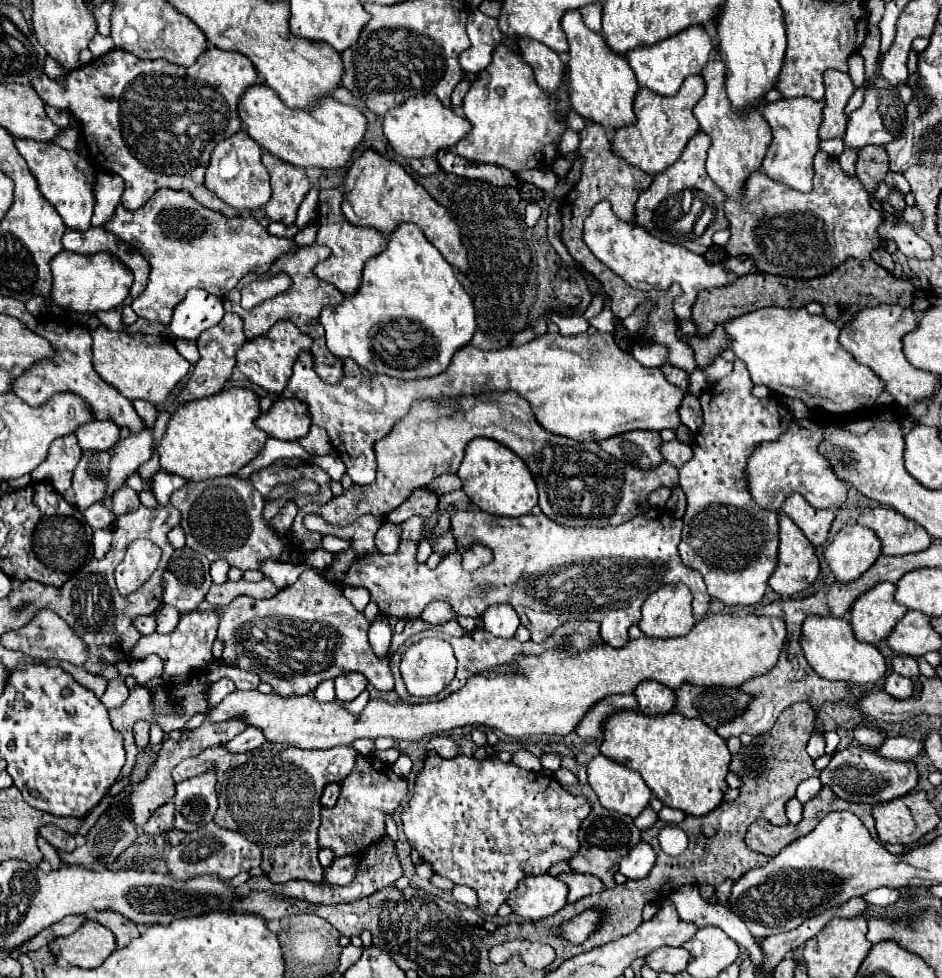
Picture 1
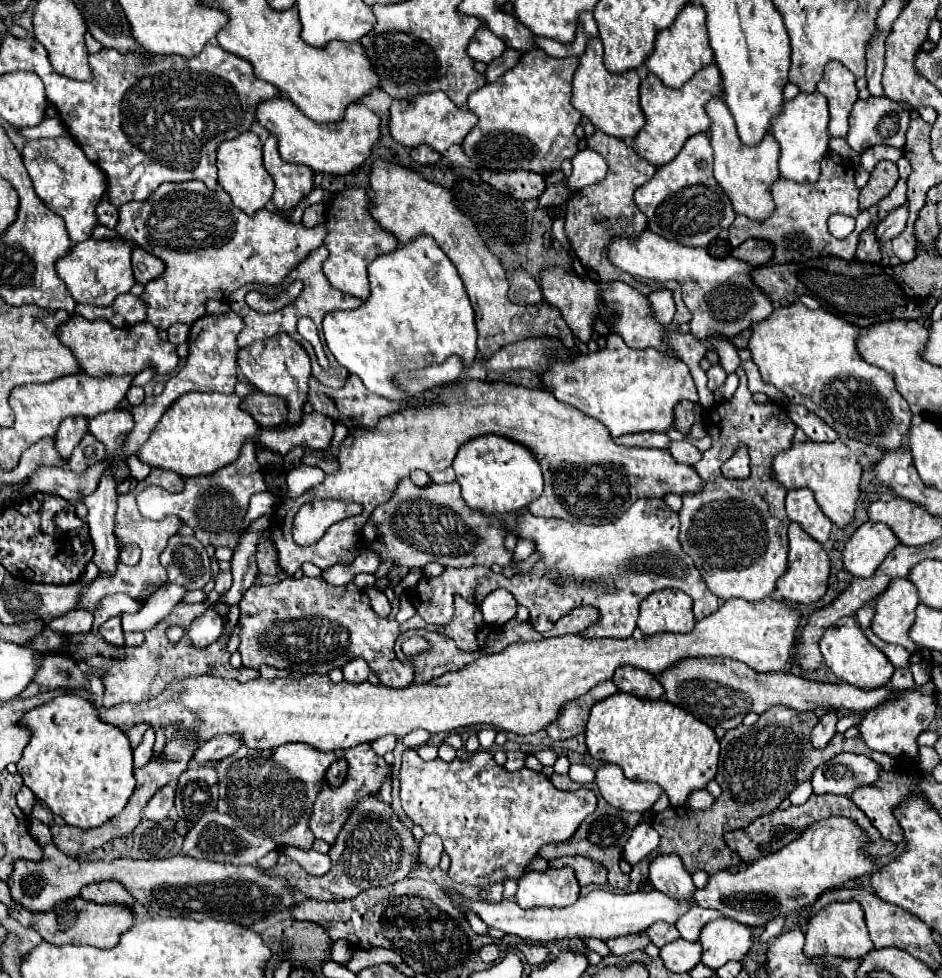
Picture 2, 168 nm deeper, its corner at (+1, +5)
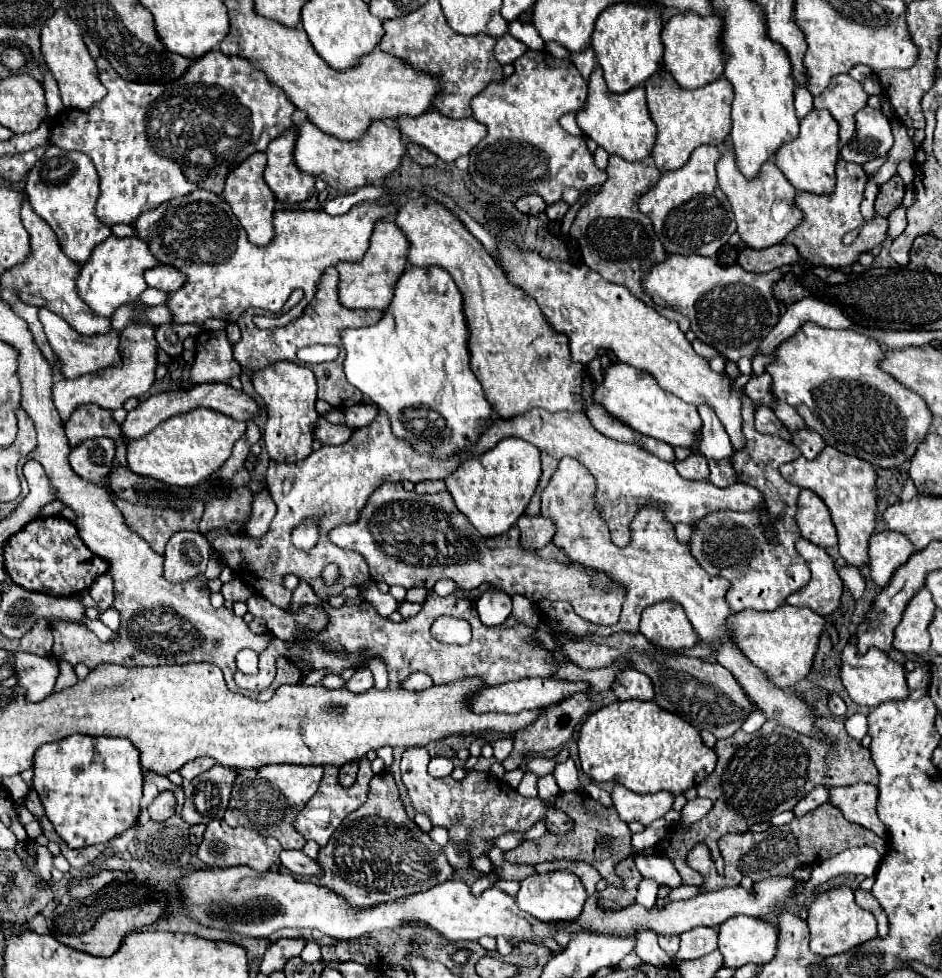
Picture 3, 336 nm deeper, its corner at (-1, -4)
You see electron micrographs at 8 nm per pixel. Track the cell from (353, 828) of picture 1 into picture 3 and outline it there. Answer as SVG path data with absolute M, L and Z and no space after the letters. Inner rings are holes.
M365 757L359 763L359 773L357 773L357 781L351 787L341 787L337 781L338 769L333 765L324 766L324 775L319 785L319 791L309 799L309 803L305 805L305 809L299 813L297 821L295 821L295 829L305 837L305 839L313 839L317 841L321 847L325 847L325 843L329 841L329 837L333 835L333 831L339 827L339 823L351 813L355 811L359 805L365 803L367 799L367 791L369 791L369 781L373 779L373 769L371 769L371 761Z

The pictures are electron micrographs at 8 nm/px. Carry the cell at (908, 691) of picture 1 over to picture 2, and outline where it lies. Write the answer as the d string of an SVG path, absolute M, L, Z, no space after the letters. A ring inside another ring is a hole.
M897 668L889 682L889 688L893 688L893 690L909 690L913 686L915 686L915 682L913 682L913 674L909 668Z

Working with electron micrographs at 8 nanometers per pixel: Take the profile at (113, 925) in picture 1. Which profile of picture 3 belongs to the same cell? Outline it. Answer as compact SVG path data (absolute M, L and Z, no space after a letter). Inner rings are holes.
M103 869L99 875L93 875L93 877L81 881L79 885L71 885L71 887L69 887L69 893L71 893L71 897L75 897L75 899L85 899L85 897L89 897L89 895L93 895L93 893L99 893L103 887L107 887L107 885L109 885L111 881L115 881L115 879L117 879L117 873L115 873L115 871Z

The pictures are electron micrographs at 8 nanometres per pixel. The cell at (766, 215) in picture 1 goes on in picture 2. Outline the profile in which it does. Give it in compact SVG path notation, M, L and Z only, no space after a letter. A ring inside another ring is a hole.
M829 152L821 162L821 178L817 184L799 184L793 180L781 178L773 186L775 198L775 214L767 222L749 222L749 218L737 216L729 226L729 242L731 246L739 246L743 240L759 238L769 240L775 246L773 262L799 262L809 258L819 258L827 254L835 254L843 260L853 260L859 244L859 236L863 230L871 226L871 214L867 210L859 210L859 188L855 186L855 166L845 164L843 158L835 152ZM831 214L847 214L857 220L855 232L845 240L837 240L829 228L827 220Z

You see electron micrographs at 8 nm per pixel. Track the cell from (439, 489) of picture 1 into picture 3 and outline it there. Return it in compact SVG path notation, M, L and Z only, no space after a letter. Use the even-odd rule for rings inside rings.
M421 481L415 485L417 493L439 493L445 491L445 483L443 481Z

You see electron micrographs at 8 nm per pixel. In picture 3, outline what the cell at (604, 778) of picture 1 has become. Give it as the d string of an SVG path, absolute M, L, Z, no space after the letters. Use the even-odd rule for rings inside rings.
M623 785L613 787L613 807L625 819L625 823L637 821L641 825L649 825L655 819L661 819L673 805L673 795L669 791L639 795L629 791Z

